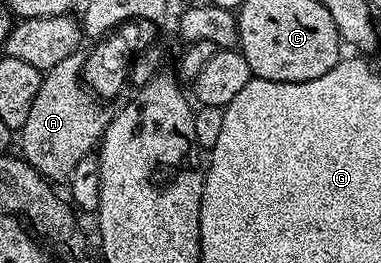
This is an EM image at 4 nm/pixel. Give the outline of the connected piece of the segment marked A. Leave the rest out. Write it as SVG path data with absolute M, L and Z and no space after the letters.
M83 51L75 52L52 68L40 80L39 92L31 103L26 122L20 129L20 150L23 159L52 182L65 181L72 175L74 166L91 152L103 139L112 117L111 110L102 106L85 86L81 77L86 60Z

